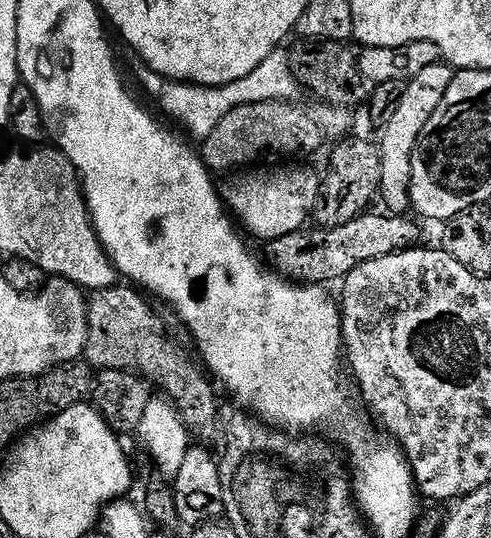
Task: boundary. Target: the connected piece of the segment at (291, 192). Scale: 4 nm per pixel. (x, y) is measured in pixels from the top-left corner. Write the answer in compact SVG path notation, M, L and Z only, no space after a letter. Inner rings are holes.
M266 167L261 170L262 177L258 171L246 171L221 190L227 210L246 224L245 232L251 238L259 237L263 243L276 241L289 233L299 232L311 220L320 196L319 174L310 169L290 168L294 167Z

